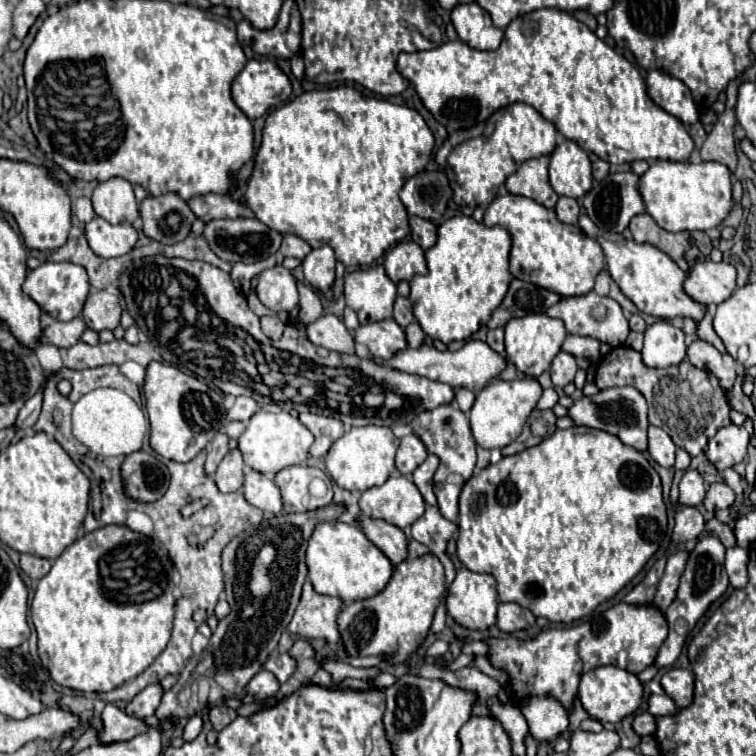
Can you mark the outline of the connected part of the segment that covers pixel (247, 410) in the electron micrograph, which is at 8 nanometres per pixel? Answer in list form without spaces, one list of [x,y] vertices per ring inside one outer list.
[[[238,396],[236,404],[228,410],[228,420],[240,420],[240,422],[248,422],[256,412],[260,410],[260,404],[254,398],[248,396]]]

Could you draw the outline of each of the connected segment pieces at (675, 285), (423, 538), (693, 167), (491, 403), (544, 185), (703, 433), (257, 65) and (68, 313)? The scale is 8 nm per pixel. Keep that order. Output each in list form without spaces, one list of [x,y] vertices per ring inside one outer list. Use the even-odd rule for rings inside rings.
[[[582,216],[578,224],[590,238],[594,238],[602,246],[610,276],[640,312],[662,320],[692,318],[694,322],[700,322],[704,318],[706,306],[696,304],[696,300],[692,300],[684,292],[684,280],[688,278],[688,272],[682,270],[668,254],[652,244],[638,244],[634,240],[626,240],[622,234],[600,230],[588,216]]]
[[[428,506],[426,512],[412,524],[412,532],[410,532],[410,536],[414,540],[418,540],[420,544],[428,546],[430,552],[436,554],[438,560],[442,562],[446,578],[446,592],[452,584],[454,576],[456,576],[456,570],[454,570],[450,558],[446,556],[446,544],[448,544],[448,540],[450,540],[454,530],[456,530],[456,524],[448,522],[438,512],[436,506]]]
[[[656,160],[646,174],[640,176],[640,194],[646,204],[646,212],[656,224],[668,232],[682,230],[710,230],[726,220],[732,200],[732,174],[728,166],[720,162],[672,162]]]
[[[522,378],[512,382],[494,380],[486,384],[486,388],[478,392],[476,402],[470,410],[470,426],[476,444],[490,450],[490,448],[504,448],[510,442],[514,442],[520,436],[526,418],[536,408],[540,396],[542,396],[542,386],[536,378]]]
[[[540,156],[522,162],[520,168],[512,176],[508,176],[506,190],[510,194],[528,196],[546,208],[554,208],[558,202],[558,194],[548,182],[548,160],[548,156]]]
[[[618,346],[608,356],[604,356],[600,368],[596,370],[596,386],[600,390],[614,386],[634,386],[640,390],[648,402],[648,420],[654,426],[664,428],[676,446],[684,446],[690,456],[704,452],[708,438],[716,434],[718,428],[730,424],[730,406],[718,386],[718,380],[692,366],[670,366],[670,368],[648,368],[642,362],[640,352],[630,346]]]
[[[252,58],[232,84],[232,98],[236,106],[250,118],[264,116],[272,106],[286,102],[292,94],[288,76],[274,60]]]
[[[44,262],[36,270],[30,270],[22,290],[52,318],[56,320],[72,320],[80,316],[84,302],[88,298],[88,274],[82,266],[72,262]]]

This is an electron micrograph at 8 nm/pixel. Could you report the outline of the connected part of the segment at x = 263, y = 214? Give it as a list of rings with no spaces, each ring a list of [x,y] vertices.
[[[348,86],[304,92],[268,114],[244,202],[268,228],[300,236],[312,248],[330,244],[336,260],[344,266],[368,266],[410,234],[408,212],[398,192],[406,178],[426,168],[432,150],[434,134],[412,108],[362,96]]]

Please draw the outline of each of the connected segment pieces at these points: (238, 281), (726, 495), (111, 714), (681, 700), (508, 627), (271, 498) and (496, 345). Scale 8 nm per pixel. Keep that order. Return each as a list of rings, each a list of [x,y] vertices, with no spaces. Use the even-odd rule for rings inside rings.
[[[275,255],[268,256],[266,260],[258,260],[256,264],[244,264],[244,262],[236,262],[236,264],[232,266],[230,276],[232,276],[232,282],[236,284],[236,288],[242,290],[241,292],[247,296],[252,292],[252,286],[250,286],[252,276],[260,274],[264,268],[271,268],[275,265],[278,265]]]
[[[714,482],[710,484],[706,498],[704,498],[704,506],[708,512],[716,512],[716,510],[724,510],[730,508],[736,500],[734,490],[726,484],[726,482]]]
[[[106,704],[104,712],[102,712],[102,722],[104,722],[104,728],[100,732],[100,742],[104,742],[104,744],[130,740],[138,734],[144,734],[150,728],[144,720],[128,716],[114,704]]]
[[[672,668],[660,680],[664,692],[674,700],[678,708],[686,708],[692,704],[694,694],[694,674],[686,668]]]
[[[500,604],[498,606],[498,622],[496,626],[502,632],[518,632],[518,630],[528,630],[536,624],[536,616],[528,612],[526,608],[518,604]]]
[[[246,468],[242,492],[252,506],[270,514],[282,512],[282,496],[270,476],[264,476],[252,468]]]
[[[494,328],[494,330],[488,330],[488,346],[496,352],[504,352],[504,330],[502,328]]]

